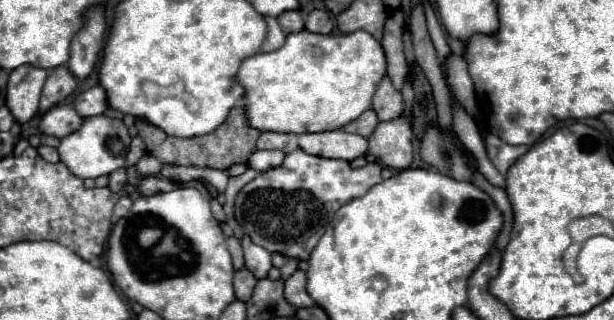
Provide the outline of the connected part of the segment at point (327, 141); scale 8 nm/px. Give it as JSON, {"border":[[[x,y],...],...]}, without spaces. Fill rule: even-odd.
{"border":[[[345,129],[323,131],[323,133],[301,133],[297,135],[299,147],[309,155],[333,157],[353,161],[367,153],[367,139]]]}

